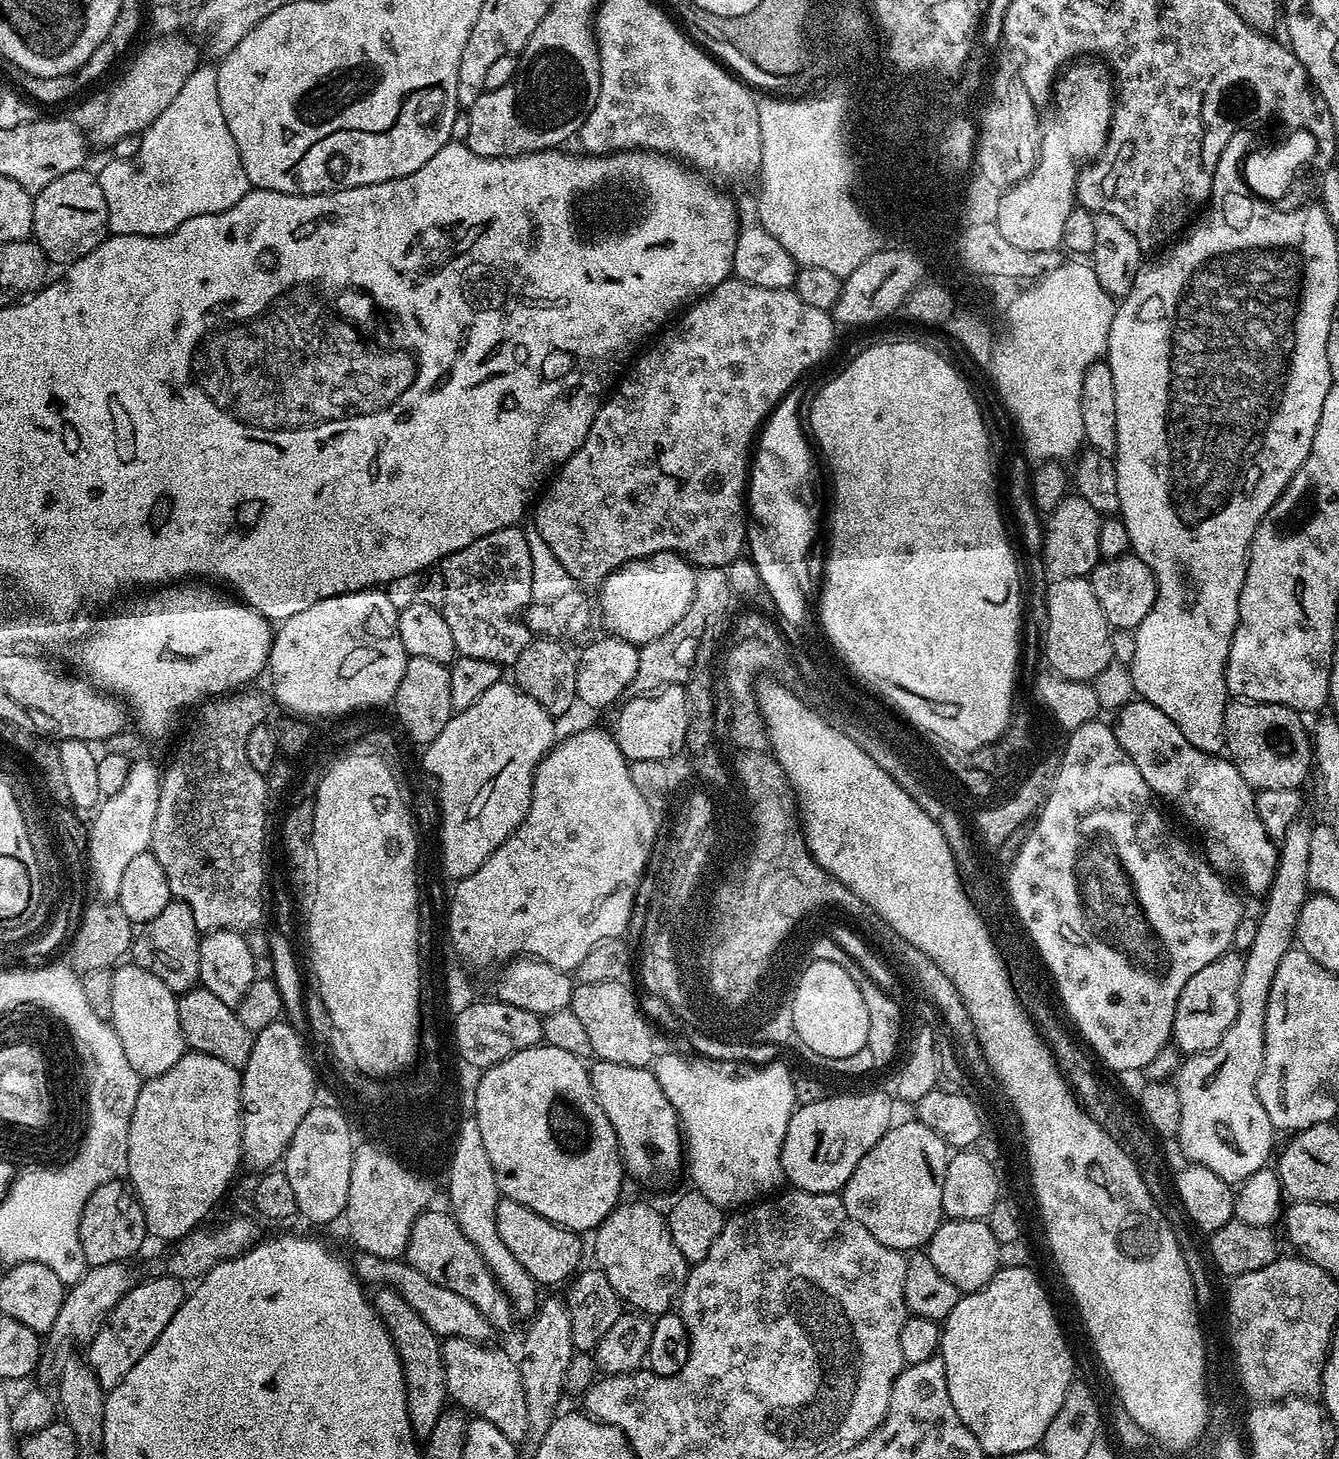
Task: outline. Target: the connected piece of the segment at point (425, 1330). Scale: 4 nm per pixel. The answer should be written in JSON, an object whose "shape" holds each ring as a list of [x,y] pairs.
{"shape":[[[392,1288],[375,1289],[371,1301],[380,1321],[388,1327],[388,1333],[402,1362],[410,1426],[417,1437],[426,1438],[430,1430],[434,1430],[438,1418],[444,1413],[450,1400],[442,1362],[441,1337],[436,1336],[434,1330],[430,1330],[430,1326],[426,1326],[426,1322],[418,1318],[417,1312],[406,1302],[406,1298],[402,1298],[402,1294]]]}

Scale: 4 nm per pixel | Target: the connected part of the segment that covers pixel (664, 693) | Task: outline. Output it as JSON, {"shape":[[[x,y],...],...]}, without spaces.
{"shape":[[[675,684],[669,688],[663,688],[658,693],[650,696],[635,695],[626,704],[619,705],[620,713],[616,716],[616,728],[614,735],[618,750],[622,750],[624,759],[633,762],[644,759],[670,759],[679,756],[685,751],[686,722],[688,721],[688,693],[681,685]]]}

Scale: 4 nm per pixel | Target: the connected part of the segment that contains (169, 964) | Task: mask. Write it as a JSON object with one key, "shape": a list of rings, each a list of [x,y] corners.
{"shape":[[[173,898],[158,918],[150,918],[150,922],[139,925],[132,937],[130,960],[142,970],[154,974],[154,978],[162,978],[171,992],[189,992],[200,984],[201,939],[202,933],[196,927],[194,914],[190,914],[190,906]]]}

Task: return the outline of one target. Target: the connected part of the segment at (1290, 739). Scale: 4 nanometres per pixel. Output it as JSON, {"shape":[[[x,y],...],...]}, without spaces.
{"shape":[[[1233,699],[1224,715],[1224,743],[1227,755],[1253,789],[1299,789],[1313,767],[1312,741],[1305,717],[1281,704],[1256,704]]]}

